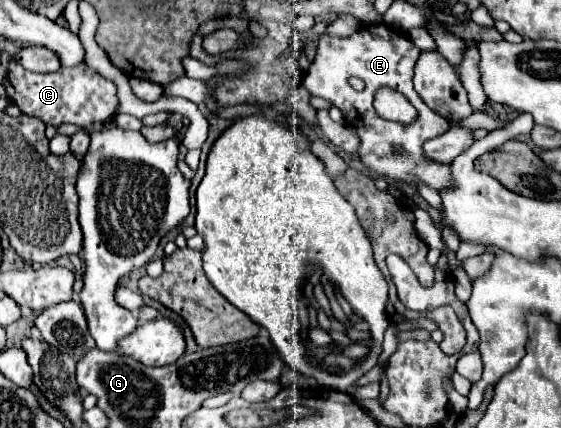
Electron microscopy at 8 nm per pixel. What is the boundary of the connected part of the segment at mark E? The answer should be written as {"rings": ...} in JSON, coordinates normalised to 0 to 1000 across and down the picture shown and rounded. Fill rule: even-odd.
{"rings":[[[665,56],[665,61],[643,61],[629,84],[619,89],[594,89],[583,79],[569,84],[569,107],[558,150],[551,154],[551,168],[544,178],[544,206],[551,210],[554,224],[579,229],[590,238],[590,248],[604,252],[619,280],[622,294],[636,304],[640,318],[640,346],[636,364],[640,374],[665,397],[668,407],[697,421],[722,425],[736,439],[747,430],[761,430],[765,439],[790,449],[793,439],[807,435],[807,411],[804,411],[804,383],[786,383],[786,379],[768,379],[758,360],[750,336],[761,322],[779,322],[800,304],[800,285],[772,262],[736,210],[736,154],[747,136],[747,112],[733,98],[733,89],[722,75],[701,70],[686,56]],[[640,178],[651,192],[651,206],[643,215],[633,215],[622,201],[622,182]],[[693,201],[708,215],[715,215],[747,262],[743,285],[736,290],[715,290],[715,285],[697,285],[683,280],[672,271],[665,252],[665,220],[672,206]],[[711,341],[718,346],[718,360],[704,360],[701,346]]]}

